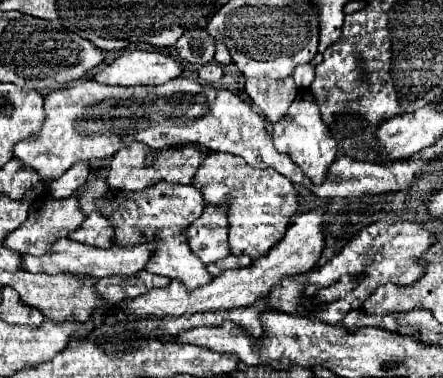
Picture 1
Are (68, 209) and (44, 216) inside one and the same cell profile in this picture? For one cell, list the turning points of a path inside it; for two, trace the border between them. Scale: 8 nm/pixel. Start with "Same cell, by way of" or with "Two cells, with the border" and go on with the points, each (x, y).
Same cell, by way of (50, 224), (43, 218)

